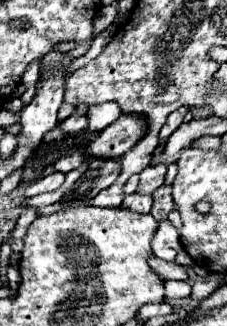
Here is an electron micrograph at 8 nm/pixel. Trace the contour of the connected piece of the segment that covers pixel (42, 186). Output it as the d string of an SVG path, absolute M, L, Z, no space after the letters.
M53 172L37 182L33 182L27 190L25 190L25 196L35 196L35 194L41 194L41 192L51 192L55 188L59 188L65 180L65 174L63 172Z

